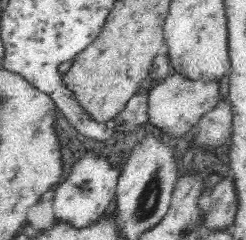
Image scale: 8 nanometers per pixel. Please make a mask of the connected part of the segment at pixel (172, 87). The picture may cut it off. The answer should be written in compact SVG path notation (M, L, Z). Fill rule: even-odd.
M171 69L166 77L160 79L150 91L149 120L170 136L186 135L190 129L198 125L200 120L204 120L210 115L210 111L214 109L220 99L220 80L212 79L208 75L192 79L186 73L178 73Z

